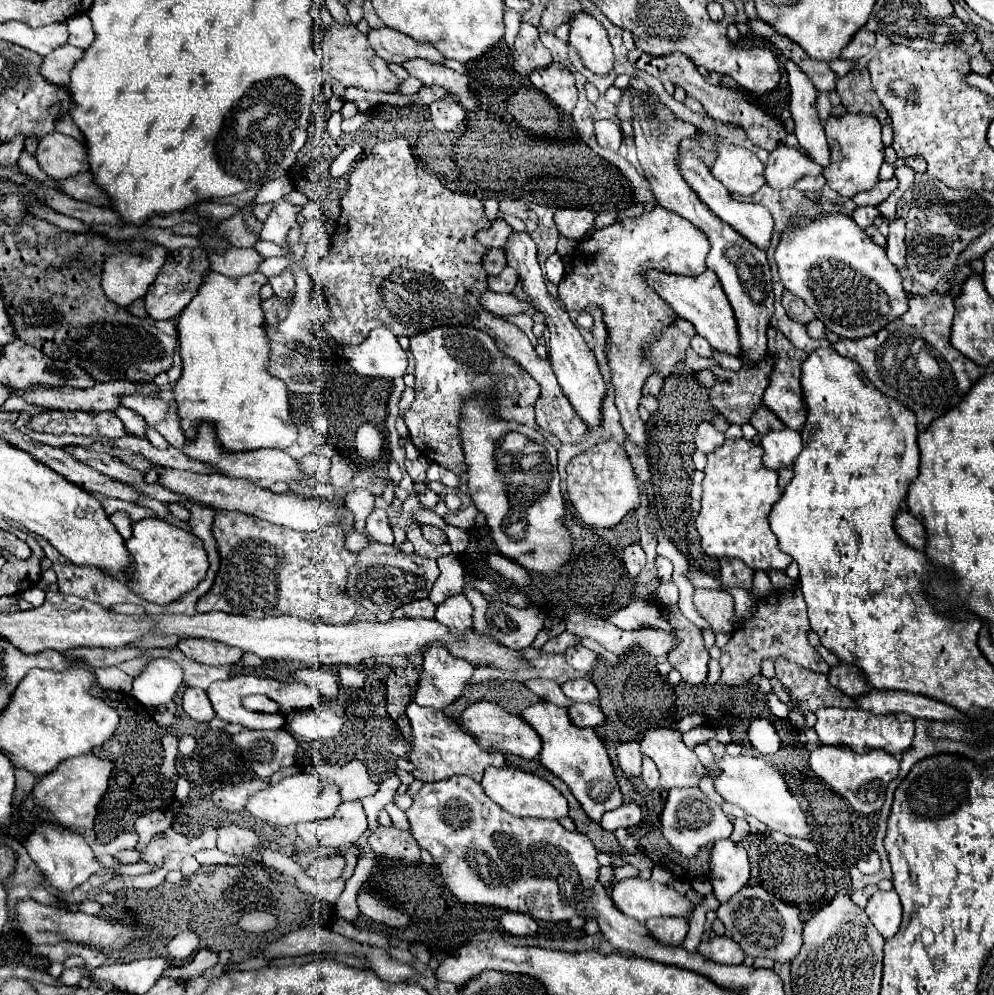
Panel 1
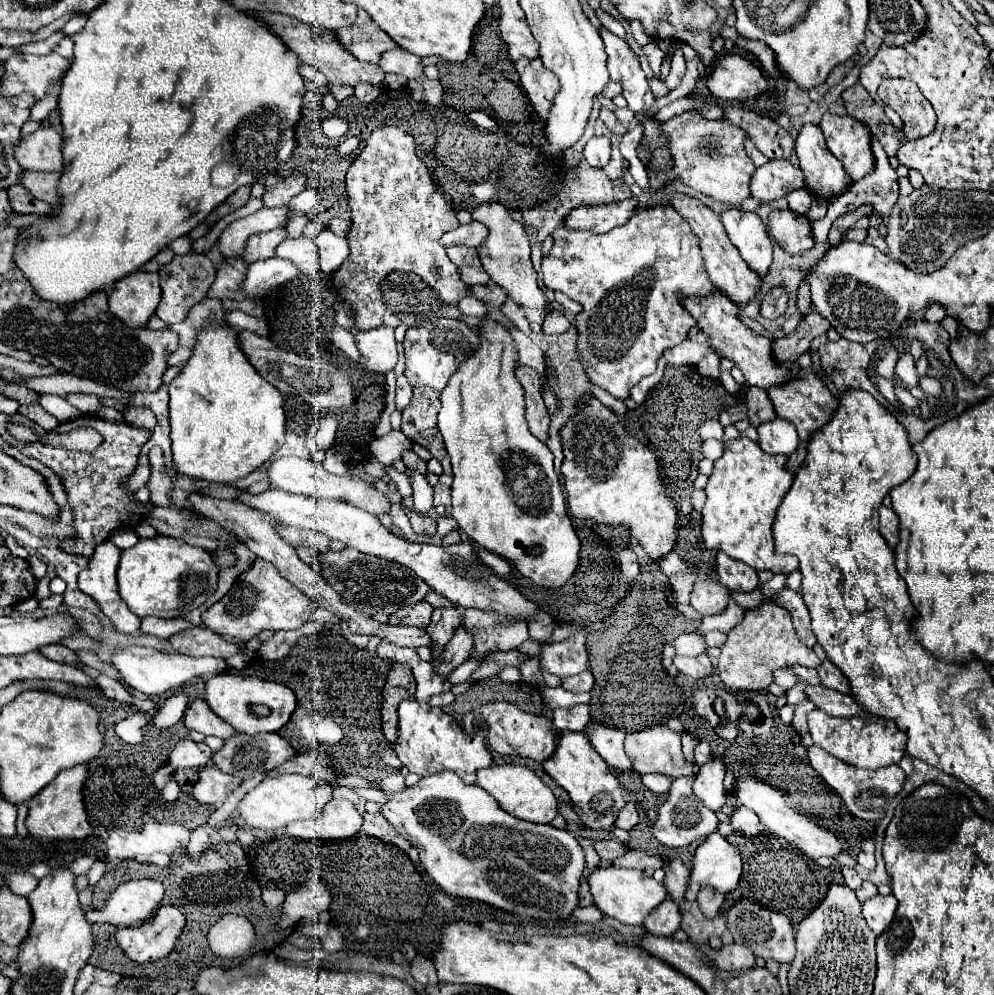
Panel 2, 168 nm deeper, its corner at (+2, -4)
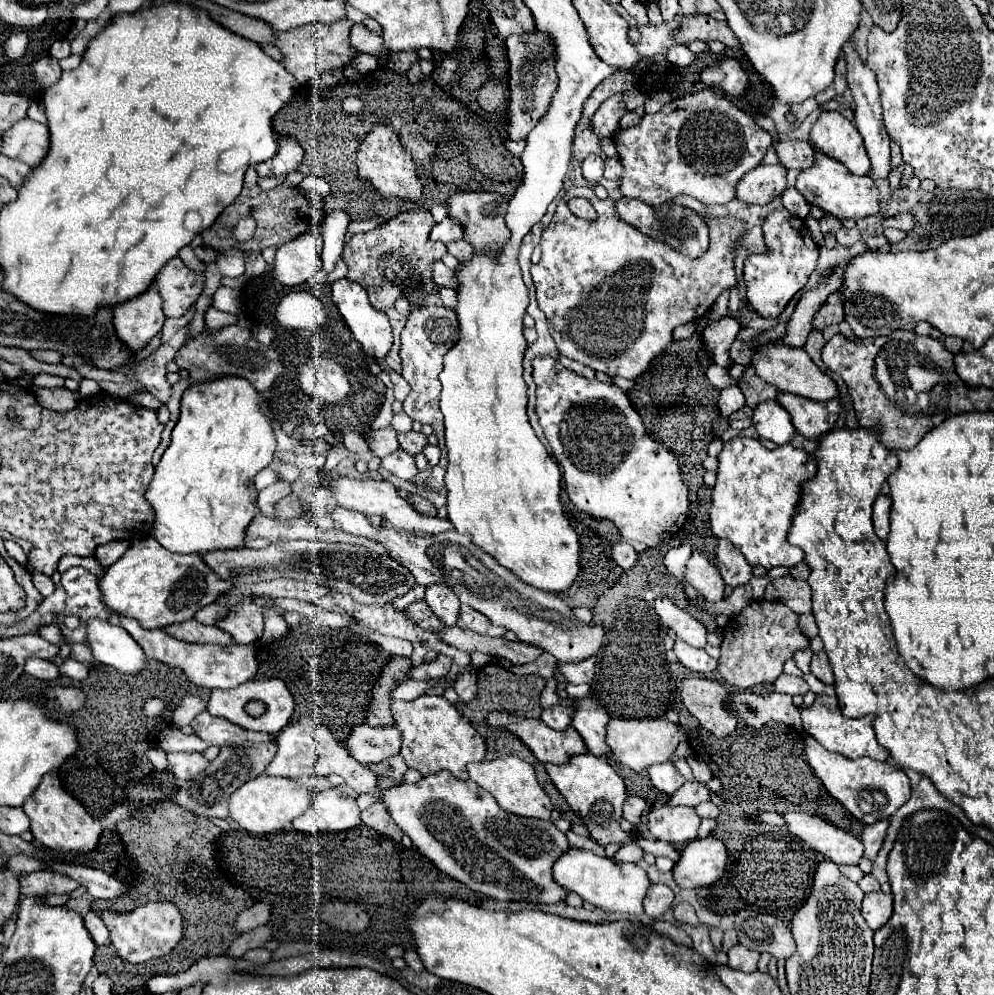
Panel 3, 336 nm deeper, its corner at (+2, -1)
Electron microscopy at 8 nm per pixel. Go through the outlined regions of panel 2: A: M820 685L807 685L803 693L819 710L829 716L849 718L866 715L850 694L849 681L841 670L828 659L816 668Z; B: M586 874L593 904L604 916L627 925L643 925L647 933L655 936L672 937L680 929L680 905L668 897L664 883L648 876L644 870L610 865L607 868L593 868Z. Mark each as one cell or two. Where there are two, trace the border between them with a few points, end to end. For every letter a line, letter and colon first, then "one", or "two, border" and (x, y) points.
A: two, border (820, 685), (843, 693), (849, 693)
B: two, border (667, 898), (663, 899), (644, 918), (643, 924)

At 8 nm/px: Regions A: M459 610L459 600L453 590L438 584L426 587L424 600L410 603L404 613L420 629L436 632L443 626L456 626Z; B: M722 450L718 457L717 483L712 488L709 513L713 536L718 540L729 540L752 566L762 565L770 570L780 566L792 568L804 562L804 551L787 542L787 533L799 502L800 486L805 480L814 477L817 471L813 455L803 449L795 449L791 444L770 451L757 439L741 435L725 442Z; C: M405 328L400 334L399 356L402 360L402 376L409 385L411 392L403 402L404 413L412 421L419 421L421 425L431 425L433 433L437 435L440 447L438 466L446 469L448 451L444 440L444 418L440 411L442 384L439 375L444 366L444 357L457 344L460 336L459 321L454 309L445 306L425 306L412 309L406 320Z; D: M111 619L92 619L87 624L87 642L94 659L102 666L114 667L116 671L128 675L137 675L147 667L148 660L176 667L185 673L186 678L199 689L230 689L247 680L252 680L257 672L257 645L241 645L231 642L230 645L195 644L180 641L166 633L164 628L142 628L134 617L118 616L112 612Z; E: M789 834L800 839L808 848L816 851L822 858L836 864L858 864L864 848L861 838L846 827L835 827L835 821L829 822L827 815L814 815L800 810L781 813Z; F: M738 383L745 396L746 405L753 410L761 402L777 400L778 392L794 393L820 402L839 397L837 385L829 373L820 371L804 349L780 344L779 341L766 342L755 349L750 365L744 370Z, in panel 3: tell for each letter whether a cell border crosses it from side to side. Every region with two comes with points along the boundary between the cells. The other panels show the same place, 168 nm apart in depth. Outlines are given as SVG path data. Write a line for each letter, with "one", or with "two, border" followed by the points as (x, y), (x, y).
A: two, border (425, 600), (432, 612), (444, 625)
B: one
C: one
D: two, border (113, 620), (140, 646), (148, 659)
E: one
F: two, border (751, 364), (752, 369), (778, 391)

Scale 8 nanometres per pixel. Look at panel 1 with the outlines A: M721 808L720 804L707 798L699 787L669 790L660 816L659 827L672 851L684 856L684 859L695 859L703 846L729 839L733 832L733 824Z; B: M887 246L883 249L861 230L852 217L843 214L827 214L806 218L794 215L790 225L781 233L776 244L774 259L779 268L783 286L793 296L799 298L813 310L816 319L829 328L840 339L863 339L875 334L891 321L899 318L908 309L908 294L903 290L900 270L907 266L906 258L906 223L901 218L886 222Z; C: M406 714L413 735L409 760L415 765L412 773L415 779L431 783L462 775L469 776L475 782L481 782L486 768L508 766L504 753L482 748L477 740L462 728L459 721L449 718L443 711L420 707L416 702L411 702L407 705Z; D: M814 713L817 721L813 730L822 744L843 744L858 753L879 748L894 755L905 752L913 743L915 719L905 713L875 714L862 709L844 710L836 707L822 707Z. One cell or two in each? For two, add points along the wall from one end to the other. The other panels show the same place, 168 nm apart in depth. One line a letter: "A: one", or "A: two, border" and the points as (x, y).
A: one
B: two, border (886, 249), (885, 253), (888, 260), (898, 271)
C: one
D: one

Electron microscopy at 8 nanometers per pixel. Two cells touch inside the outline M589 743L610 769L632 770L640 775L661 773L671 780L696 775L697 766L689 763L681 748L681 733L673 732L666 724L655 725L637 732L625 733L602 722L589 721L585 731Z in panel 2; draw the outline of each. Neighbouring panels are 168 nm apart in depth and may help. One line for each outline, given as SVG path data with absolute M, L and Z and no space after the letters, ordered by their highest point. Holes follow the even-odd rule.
M589 721L585 731L589 743L610 769L632 770L632 763L624 749L626 733L602 722Z
M666 724L655 725L637 732L626 733L624 749L632 763L633 771L640 775L661 773L671 780L696 775L697 766L689 763L681 748L681 733L673 732Z

